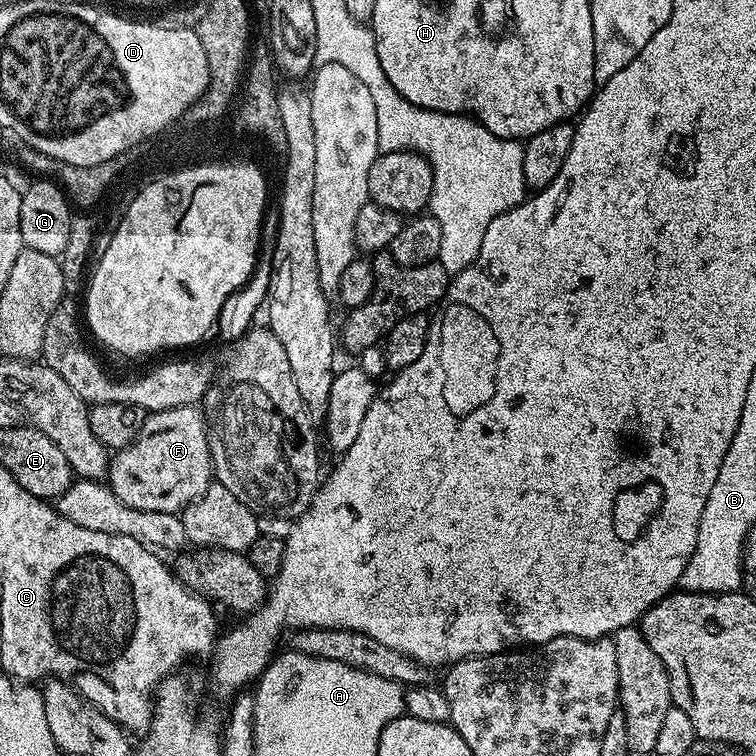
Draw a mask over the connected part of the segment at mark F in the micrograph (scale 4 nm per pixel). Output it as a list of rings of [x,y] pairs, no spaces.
[[[184,405],[166,411],[149,413],[140,432],[130,446],[119,449],[109,463],[108,485],[112,493],[128,506],[155,513],[179,513],[208,489],[214,478],[209,453],[207,419],[195,405]]]

